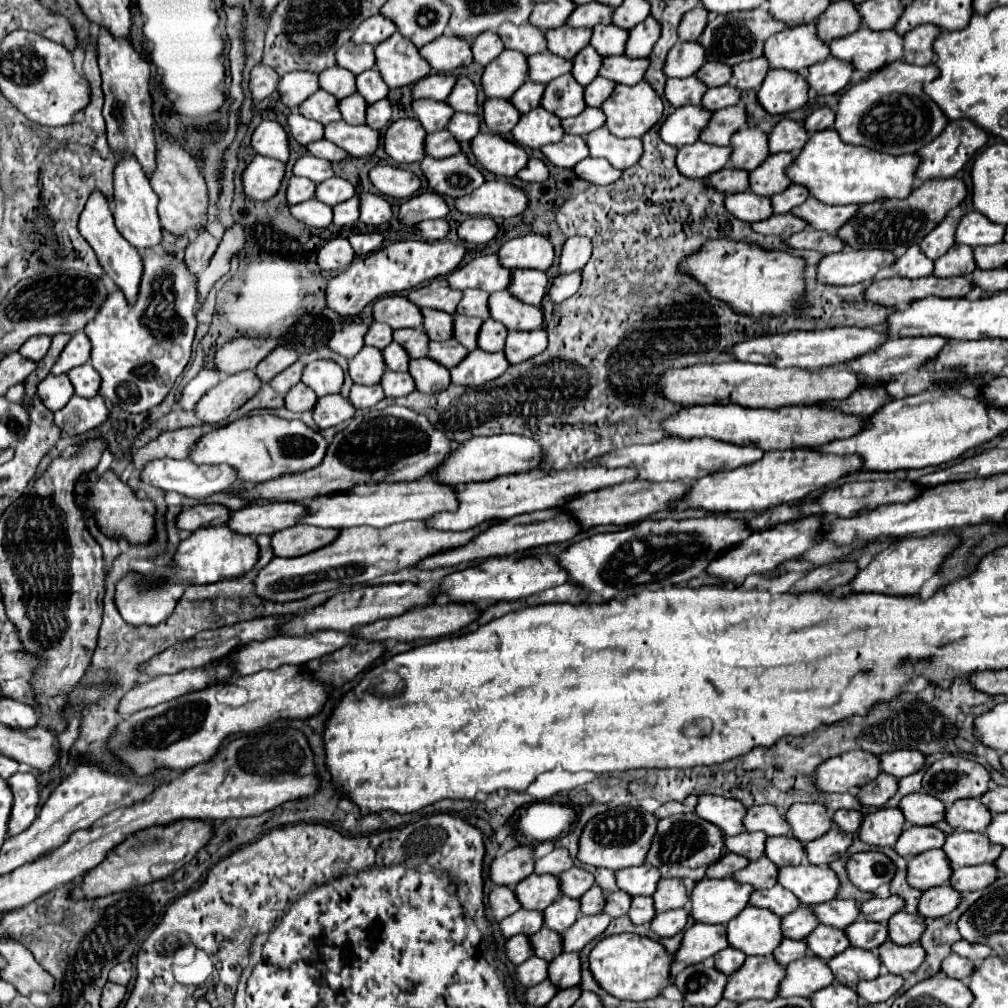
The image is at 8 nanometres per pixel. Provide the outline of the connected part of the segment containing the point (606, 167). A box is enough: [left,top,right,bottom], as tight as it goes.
[574,156,622,184]

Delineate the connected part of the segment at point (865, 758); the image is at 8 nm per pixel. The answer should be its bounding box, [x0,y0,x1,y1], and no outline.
[816,750,878,792]

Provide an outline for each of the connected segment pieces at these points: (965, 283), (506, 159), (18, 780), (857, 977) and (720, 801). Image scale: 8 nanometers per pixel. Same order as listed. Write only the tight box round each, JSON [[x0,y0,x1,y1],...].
[[866,276,972,306],[472,134,528,176],[8,772,40,836],[828,946,882,988],[696,794,746,836]]

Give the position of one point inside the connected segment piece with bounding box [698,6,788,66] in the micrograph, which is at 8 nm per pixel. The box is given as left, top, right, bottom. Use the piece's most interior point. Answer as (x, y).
(733, 38)

